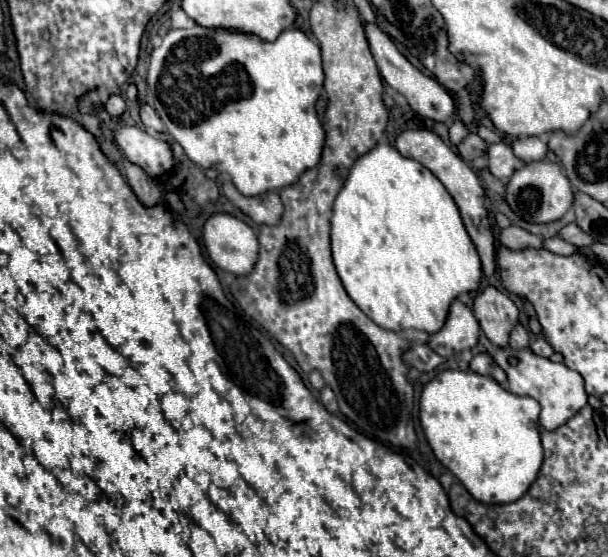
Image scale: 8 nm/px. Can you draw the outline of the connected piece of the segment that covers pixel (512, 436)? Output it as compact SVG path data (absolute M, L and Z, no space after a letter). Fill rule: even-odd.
M463 370L439 372L421 392L419 422L437 460L483 504L515 502L537 478L543 462L539 404L529 396L507 392L489 376Z

